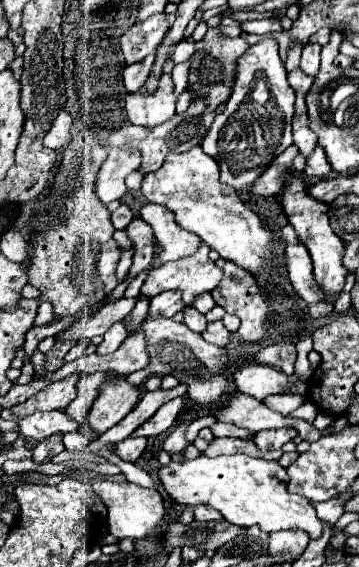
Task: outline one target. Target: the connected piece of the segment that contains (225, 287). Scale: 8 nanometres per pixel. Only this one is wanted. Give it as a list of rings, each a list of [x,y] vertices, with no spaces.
[[[223,258],[217,260],[217,266],[223,270],[223,280],[211,292],[213,294],[213,300],[217,302],[217,306],[225,308],[229,314],[235,314],[235,316],[241,318],[241,326],[239,326],[237,334],[243,340],[247,340],[247,342],[259,342],[259,340],[263,340],[267,336],[267,330],[269,330],[267,328],[267,314],[269,314],[269,310],[267,310],[265,298],[261,296],[261,292],[257,288],[255,278],[251,276],[251,272],[247,272],[247,270],[235,266],[233,262],[227,262]]]

